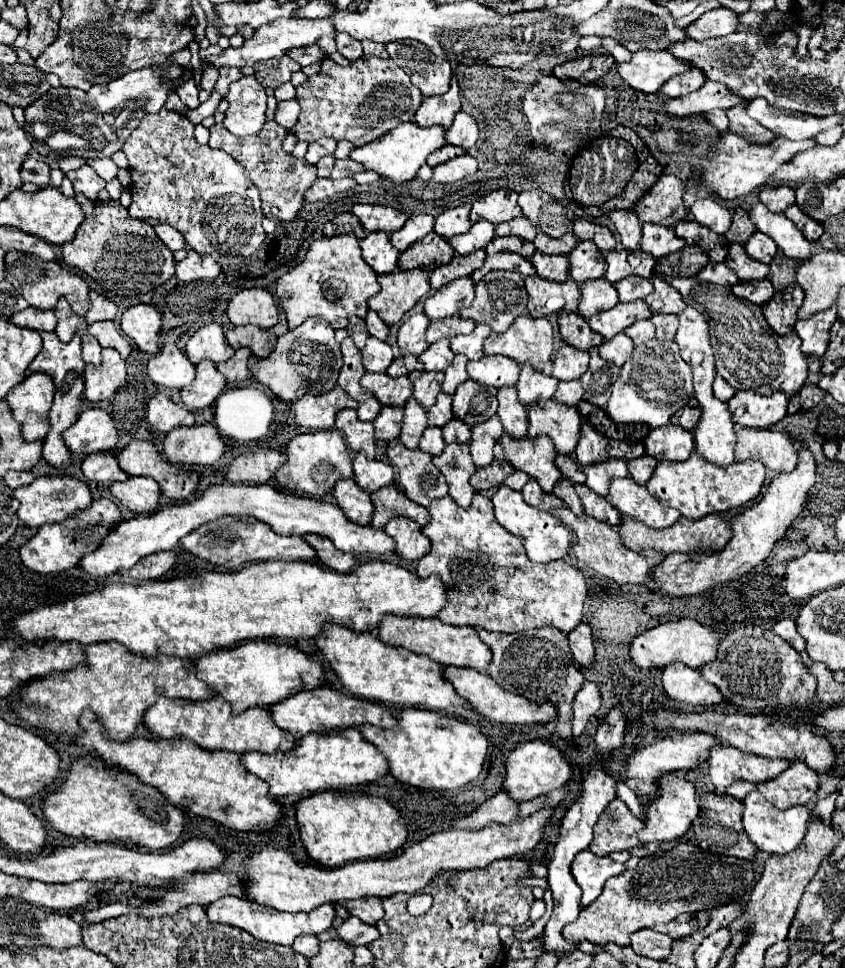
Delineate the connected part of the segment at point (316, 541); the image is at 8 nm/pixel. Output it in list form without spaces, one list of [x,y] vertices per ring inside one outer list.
[[[303,536],[303,540],[307,540],[315,550],[317,550],[317,558],[331,570],[335,572],[349,572],[353,566],[355,566],[355,554],[347,554],[347,552],[341,552],[337,550],[335,546],[331,546],[331,540],[323,538],[323,536]]]

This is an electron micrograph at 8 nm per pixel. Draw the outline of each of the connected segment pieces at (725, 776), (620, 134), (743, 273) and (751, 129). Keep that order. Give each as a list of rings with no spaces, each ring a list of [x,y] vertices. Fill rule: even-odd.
[[[713,746],[707,764],[711,782],[715,784],[717,792],[721,792],[735,780],[765,782],[767,778],[775,778],[775,774],[787,770],[791,762],[741,752],[733,746]]]
[[[617,126],[613,132],[611,132],[613,136],[617,136],[617,138],[623,138],[623,140],[627,140],[633,148],[635,148],[635,154],[637,154],[637,144],[643,144],[641,140],[639,140],[639,136],[631,130],[631,128],[627,128],[627,126]]]
[[[731,244],[725,264],[739,276],[739,280],[763,280],[769,274],[769,266],[755,262],[741,244]]]
[[[745,104],[729,108],[725,114],[729,118],[729,132],[745,138],[751,144],[771,144],[771,140],[775,138],[771,130],[767,130],[757,120],[747,116]]]

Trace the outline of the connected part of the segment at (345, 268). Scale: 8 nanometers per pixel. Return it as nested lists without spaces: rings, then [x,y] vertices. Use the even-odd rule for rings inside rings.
[[[355,234],[315,240],[311,244],[305,260],[297,268],[293,268],[289,274],[281,276],[279,282],[277,282],[277,298],[279,298],[279,304],[281,304],[283,312],[285,312],[285,316],[287,316],[287,322],[289,322],[291,330],[301,326],[311,316],[325,318],[335,330],[345,328],[347,322],[349,322],[349,316],[365,318],[365,314],[369,310],[367,300],[371,296],[375,296],[377,292],[379,292],[377,276],[365,264],[365,260],[361,256],[361,246],[359,246],[359,240],[355,238]],[[329,278],[343,280],[345,286],[347,286],[345,296],[341,300],[337,300],[337,302],[329,302],[329,300],[323,298],[321,286]]]

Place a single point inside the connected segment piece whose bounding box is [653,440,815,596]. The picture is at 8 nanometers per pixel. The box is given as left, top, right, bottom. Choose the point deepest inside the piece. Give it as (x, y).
(755, 531)

